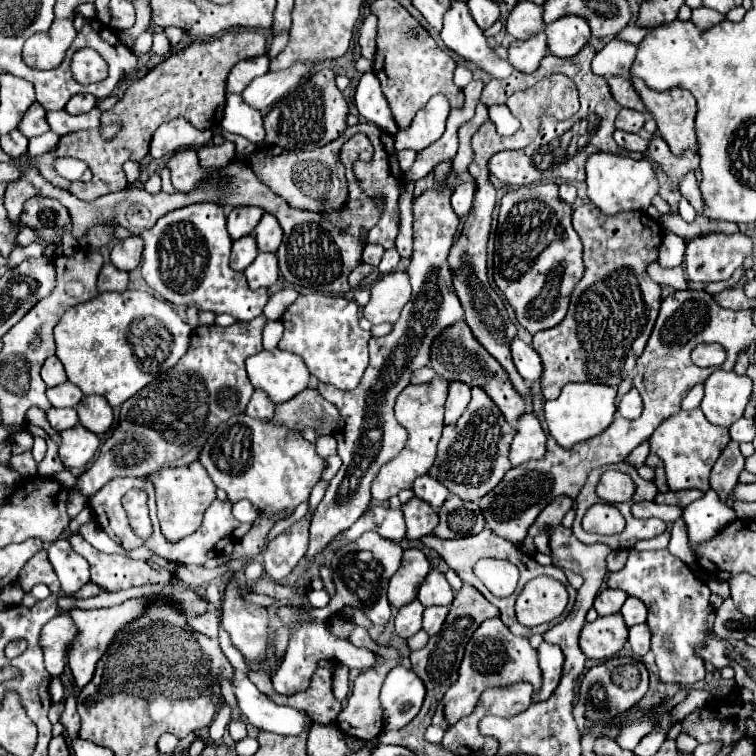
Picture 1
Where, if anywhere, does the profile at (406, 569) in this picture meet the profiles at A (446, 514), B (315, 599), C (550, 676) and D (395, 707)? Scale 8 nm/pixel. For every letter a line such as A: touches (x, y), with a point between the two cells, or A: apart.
A: apart
B: apart
C: apart
D: apart

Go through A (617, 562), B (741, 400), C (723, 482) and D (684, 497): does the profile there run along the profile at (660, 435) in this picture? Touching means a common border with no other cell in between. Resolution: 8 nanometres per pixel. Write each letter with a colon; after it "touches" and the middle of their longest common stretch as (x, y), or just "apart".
A: apart
B: touches (710, 421)
C: touches (714, 463)
D: touches (686, 488)

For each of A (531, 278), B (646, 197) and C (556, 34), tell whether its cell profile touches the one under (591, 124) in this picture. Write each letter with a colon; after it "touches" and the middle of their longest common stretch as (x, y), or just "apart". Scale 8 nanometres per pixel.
A: touches (532, 183)
B: touches (597, 152)
C: touches (568, 57)

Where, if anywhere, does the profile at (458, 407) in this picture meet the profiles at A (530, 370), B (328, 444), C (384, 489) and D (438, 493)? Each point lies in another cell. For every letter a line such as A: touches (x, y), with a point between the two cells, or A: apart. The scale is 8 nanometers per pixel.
A: apart
B: apart
C: touches (444, 403)
D: apart

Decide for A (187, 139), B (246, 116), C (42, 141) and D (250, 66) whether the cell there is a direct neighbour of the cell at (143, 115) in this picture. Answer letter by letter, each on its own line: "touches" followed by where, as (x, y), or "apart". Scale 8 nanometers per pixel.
A: touches (172, 119)
B: touches (223, 108)
C: touches (47, 152)
D: touches (236, 63)

